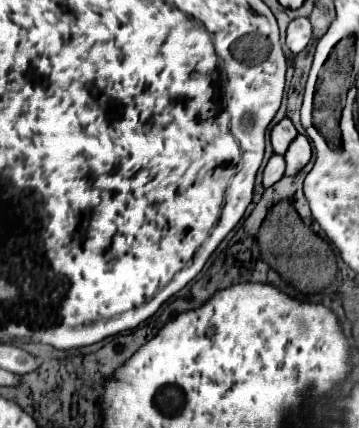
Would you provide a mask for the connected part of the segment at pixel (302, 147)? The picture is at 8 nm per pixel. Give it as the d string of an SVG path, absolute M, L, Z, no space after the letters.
M298 134L294 138L294 142L288 146L286 154L284 154L284 158L286 158L286 176L292 176L298 170L302 170L308 164L310 154L312 154L312 148L310 148L308 138L304 134Z

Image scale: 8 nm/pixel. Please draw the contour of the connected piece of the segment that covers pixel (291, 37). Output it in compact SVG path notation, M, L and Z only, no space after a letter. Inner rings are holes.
M296 18L296 20L290 22L288 34L286 34L286 46L294 54L302 52L308 46L310 38L312 38L312 26L310 26L308 18Z

